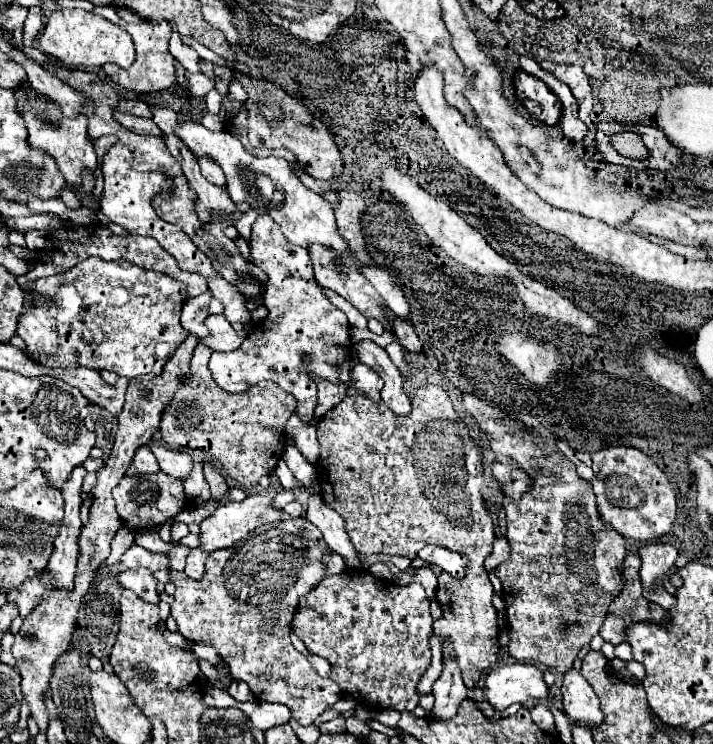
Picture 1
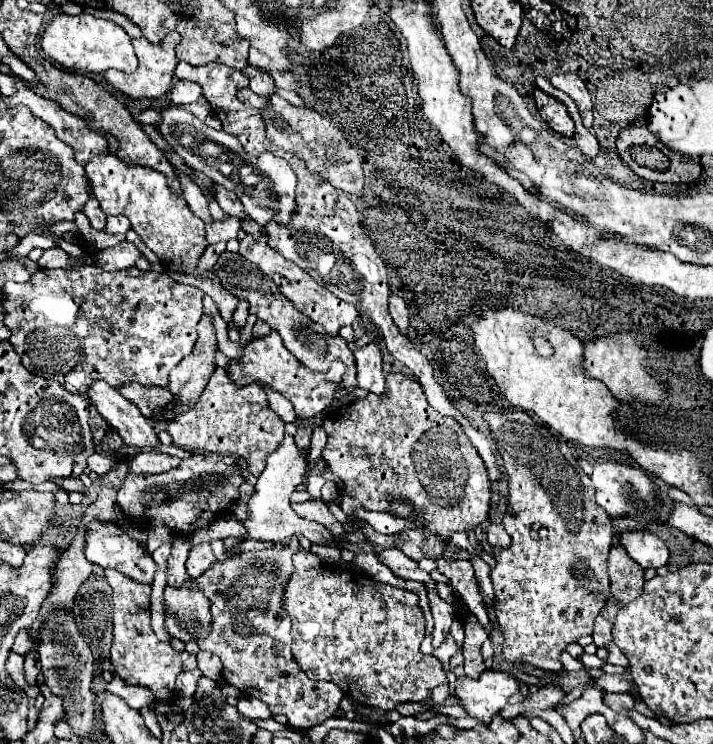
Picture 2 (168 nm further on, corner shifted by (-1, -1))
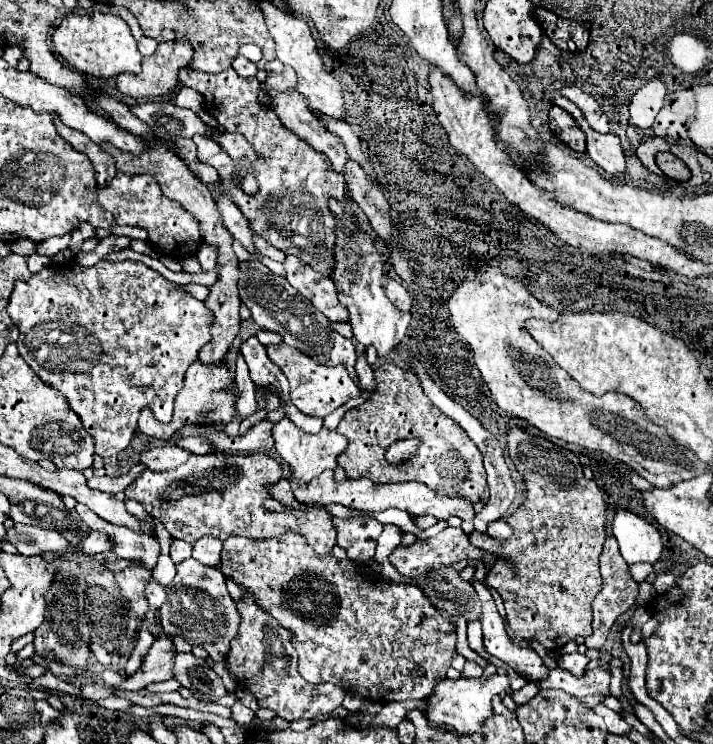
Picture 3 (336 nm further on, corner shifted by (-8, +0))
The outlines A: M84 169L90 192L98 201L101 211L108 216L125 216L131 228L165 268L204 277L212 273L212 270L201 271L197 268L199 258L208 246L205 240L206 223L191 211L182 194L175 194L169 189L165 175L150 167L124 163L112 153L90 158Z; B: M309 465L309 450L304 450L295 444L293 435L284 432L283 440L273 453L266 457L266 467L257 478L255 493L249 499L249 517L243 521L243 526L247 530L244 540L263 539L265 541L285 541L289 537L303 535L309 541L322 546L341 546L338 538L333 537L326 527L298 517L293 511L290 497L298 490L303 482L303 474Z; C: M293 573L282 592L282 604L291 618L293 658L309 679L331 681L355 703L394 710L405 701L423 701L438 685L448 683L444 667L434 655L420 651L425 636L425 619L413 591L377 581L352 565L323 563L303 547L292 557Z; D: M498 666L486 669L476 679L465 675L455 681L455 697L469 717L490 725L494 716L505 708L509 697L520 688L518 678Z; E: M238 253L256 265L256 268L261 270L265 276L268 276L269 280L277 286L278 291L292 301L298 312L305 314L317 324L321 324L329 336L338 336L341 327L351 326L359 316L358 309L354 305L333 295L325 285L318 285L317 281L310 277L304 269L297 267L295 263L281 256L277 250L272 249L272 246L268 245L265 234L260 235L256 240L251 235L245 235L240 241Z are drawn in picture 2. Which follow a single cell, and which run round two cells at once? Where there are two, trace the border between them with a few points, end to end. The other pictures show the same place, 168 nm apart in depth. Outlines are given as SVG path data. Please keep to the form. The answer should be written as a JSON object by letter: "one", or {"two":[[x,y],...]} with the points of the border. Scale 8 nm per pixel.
{"A":"one","B":"one","C":"one","D":"one","E":"one"}

